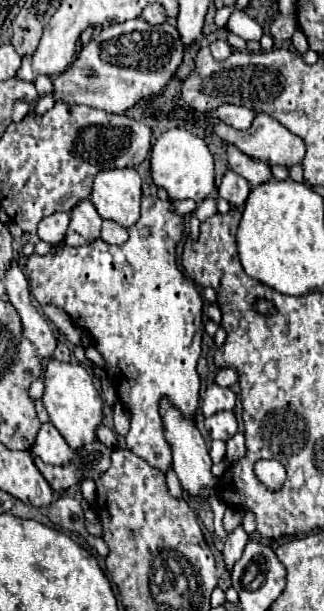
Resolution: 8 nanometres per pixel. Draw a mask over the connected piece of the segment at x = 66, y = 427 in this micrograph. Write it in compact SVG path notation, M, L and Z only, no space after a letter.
M50 360L44 372L44 396L42 402L48 410L50 422L58 428L72 450L96 440L96 426L102 422L102 396L94 384L94 376L78 362L58 362Z

